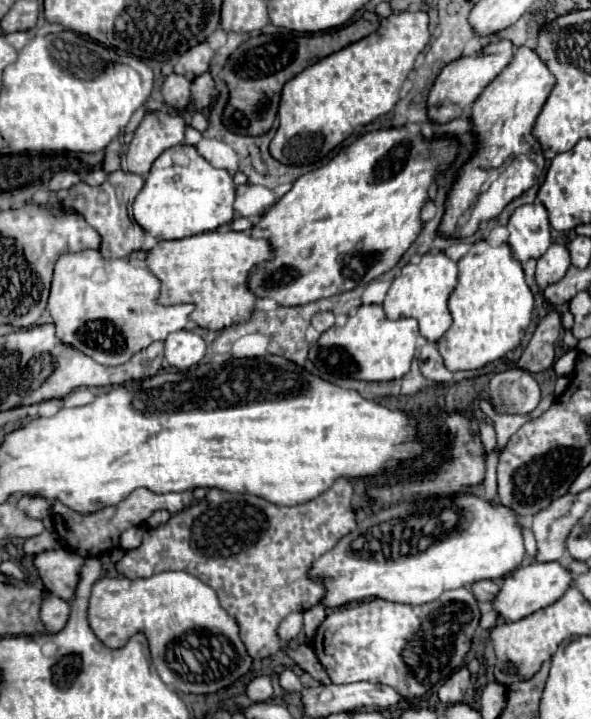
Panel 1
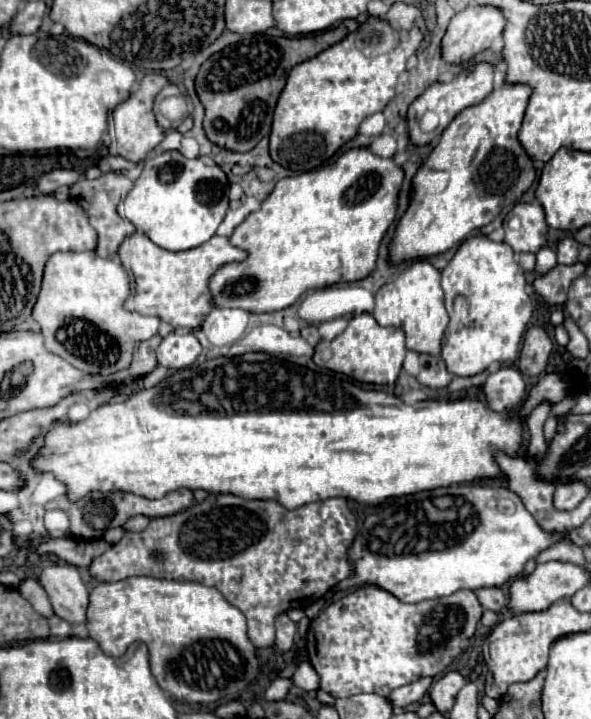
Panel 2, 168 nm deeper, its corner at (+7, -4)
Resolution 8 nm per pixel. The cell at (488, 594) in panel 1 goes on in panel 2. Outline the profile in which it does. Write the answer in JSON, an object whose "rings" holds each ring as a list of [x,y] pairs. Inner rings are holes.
{"rings":[[[489,587],[489,589],[477,589],[475,595],[479,597],[479,603],[483,605],[483,609],[491,609],[491,611],[501,611],[507,603],[505,593],[499,587]]]}

